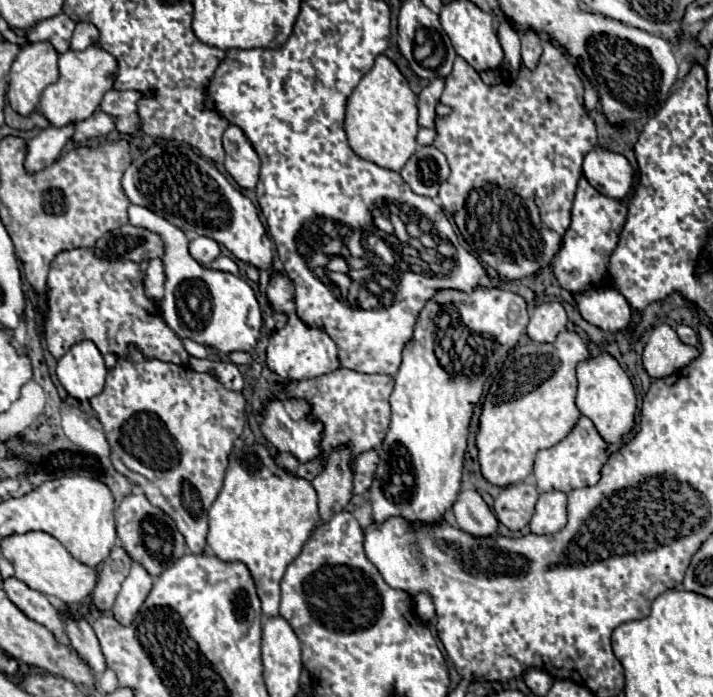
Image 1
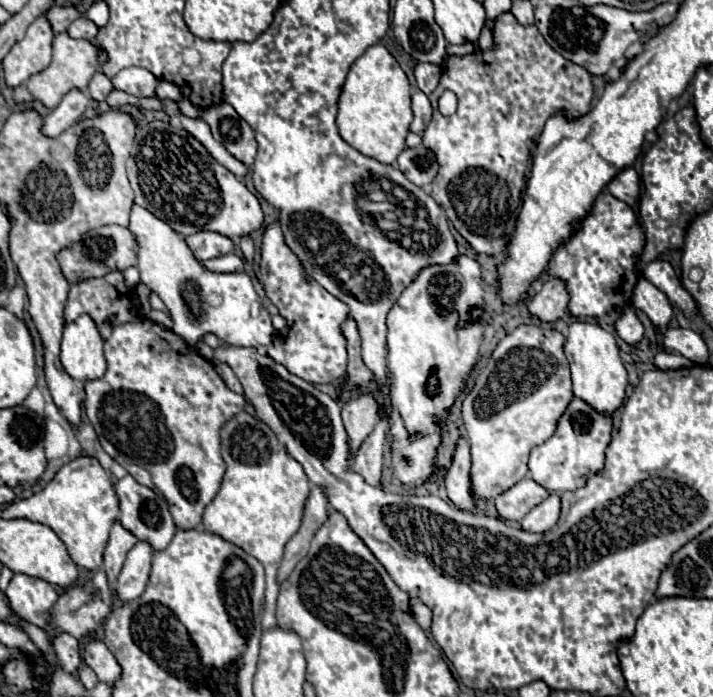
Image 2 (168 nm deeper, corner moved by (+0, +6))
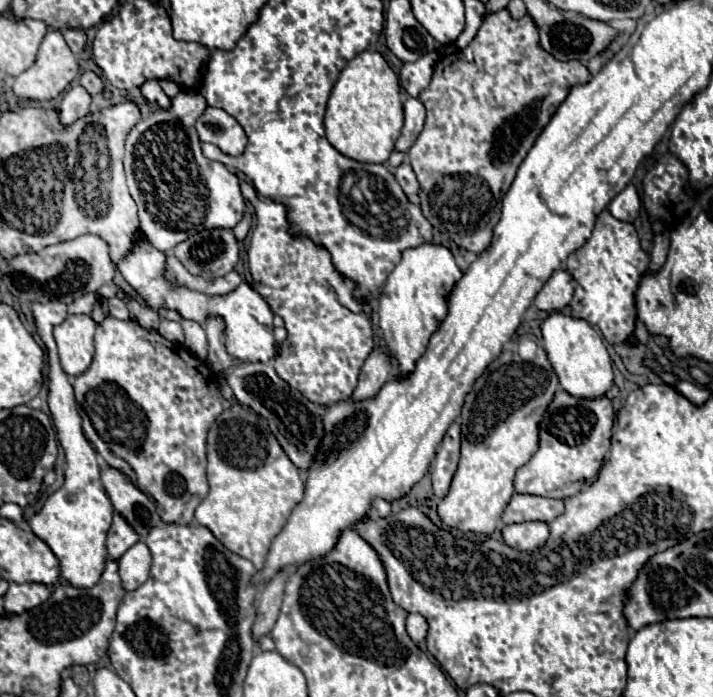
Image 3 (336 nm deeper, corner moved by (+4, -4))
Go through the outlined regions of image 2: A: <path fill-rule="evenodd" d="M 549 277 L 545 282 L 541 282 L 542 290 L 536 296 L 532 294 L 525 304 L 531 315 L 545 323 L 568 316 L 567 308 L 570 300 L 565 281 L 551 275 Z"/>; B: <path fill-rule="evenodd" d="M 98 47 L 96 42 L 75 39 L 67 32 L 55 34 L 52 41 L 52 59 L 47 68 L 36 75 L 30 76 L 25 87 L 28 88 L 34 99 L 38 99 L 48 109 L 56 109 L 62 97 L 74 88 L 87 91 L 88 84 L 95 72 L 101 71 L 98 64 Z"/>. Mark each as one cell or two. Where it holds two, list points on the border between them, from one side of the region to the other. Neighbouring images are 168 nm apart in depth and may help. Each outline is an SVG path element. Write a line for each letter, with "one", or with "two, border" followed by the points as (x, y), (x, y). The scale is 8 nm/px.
A: one
B: one

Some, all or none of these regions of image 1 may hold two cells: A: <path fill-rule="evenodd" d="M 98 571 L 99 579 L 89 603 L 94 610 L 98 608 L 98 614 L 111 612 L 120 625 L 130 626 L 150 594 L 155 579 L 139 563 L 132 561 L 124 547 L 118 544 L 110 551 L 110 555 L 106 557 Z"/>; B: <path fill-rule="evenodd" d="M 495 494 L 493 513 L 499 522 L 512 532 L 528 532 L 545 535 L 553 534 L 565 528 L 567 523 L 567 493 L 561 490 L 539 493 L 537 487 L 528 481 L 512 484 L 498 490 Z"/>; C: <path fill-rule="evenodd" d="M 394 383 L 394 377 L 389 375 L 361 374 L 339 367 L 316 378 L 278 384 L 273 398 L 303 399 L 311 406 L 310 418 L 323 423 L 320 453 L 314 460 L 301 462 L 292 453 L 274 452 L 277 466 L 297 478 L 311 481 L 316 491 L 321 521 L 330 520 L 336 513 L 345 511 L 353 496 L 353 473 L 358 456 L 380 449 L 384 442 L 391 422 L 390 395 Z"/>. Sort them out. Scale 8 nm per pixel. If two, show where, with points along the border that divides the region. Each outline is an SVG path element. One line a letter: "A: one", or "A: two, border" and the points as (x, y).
A: two, border (133, 561), (121, 586), (110, 611)
B: two, border (539, 493), (534, 504), (534, 512), (531, 515), (528, 529)
C: two, border (353, 472), (350, 469), (349, 449), (338, 447), (327, 457), (323, 469), (310, 480)

